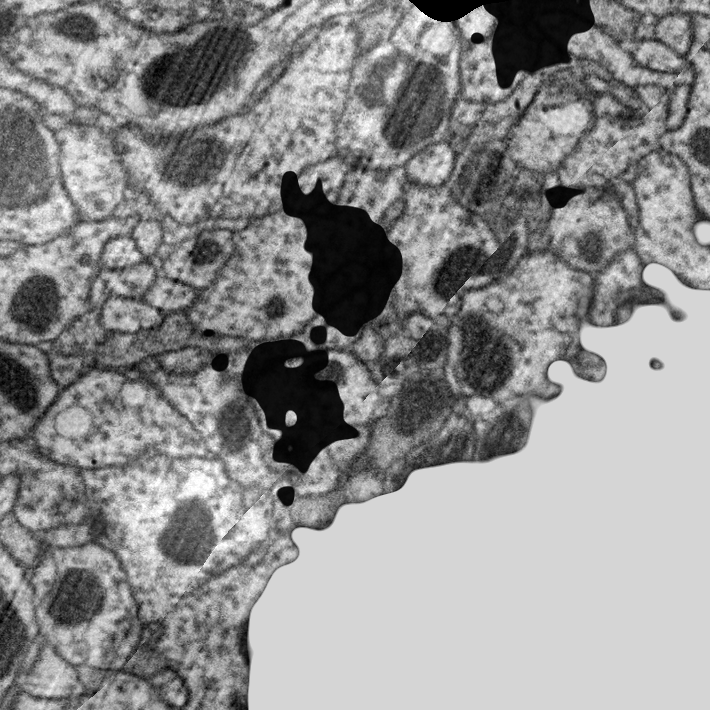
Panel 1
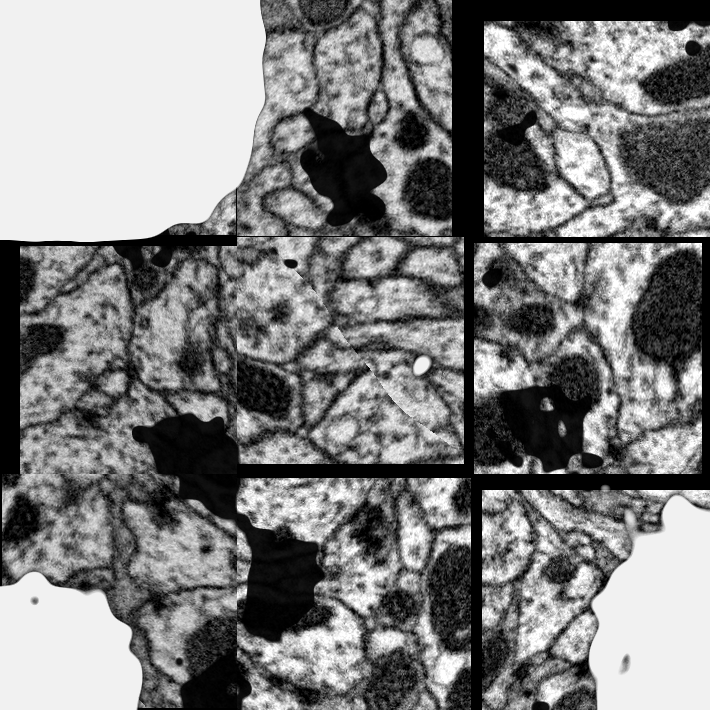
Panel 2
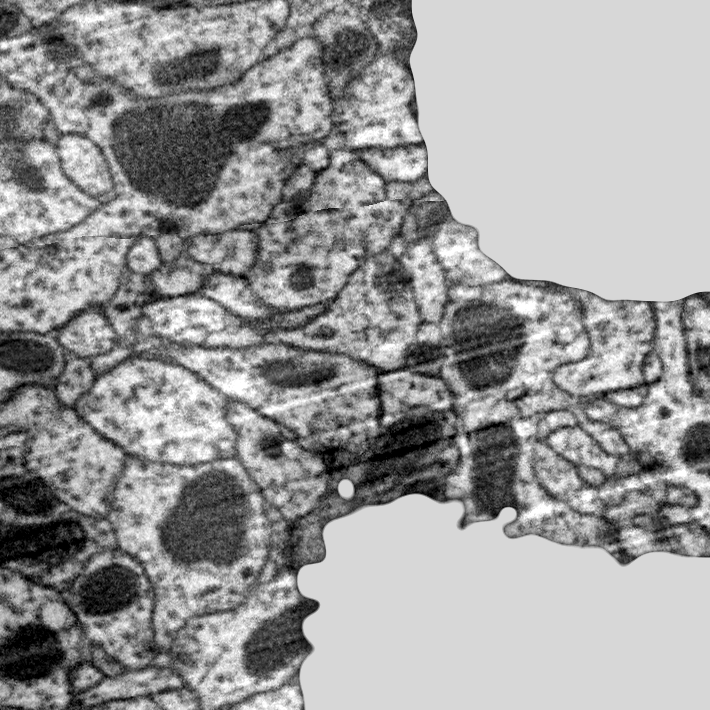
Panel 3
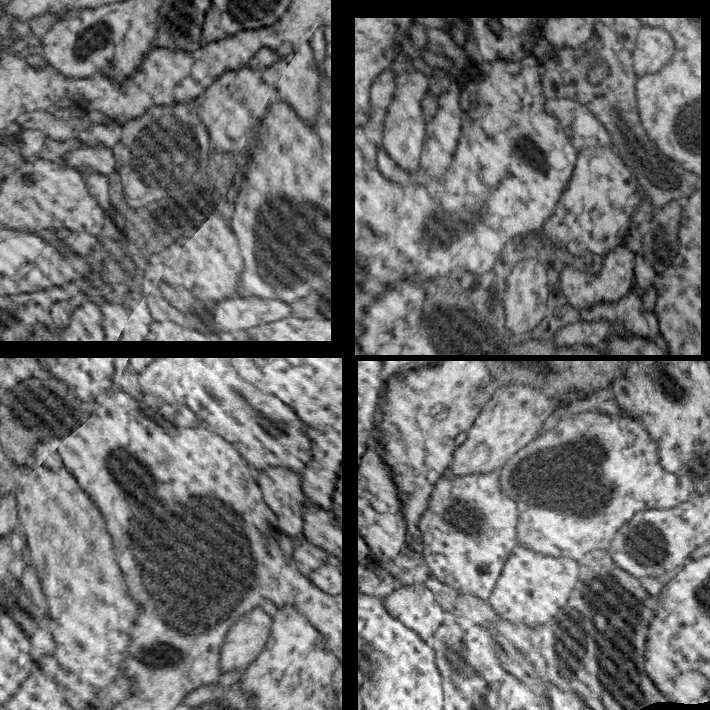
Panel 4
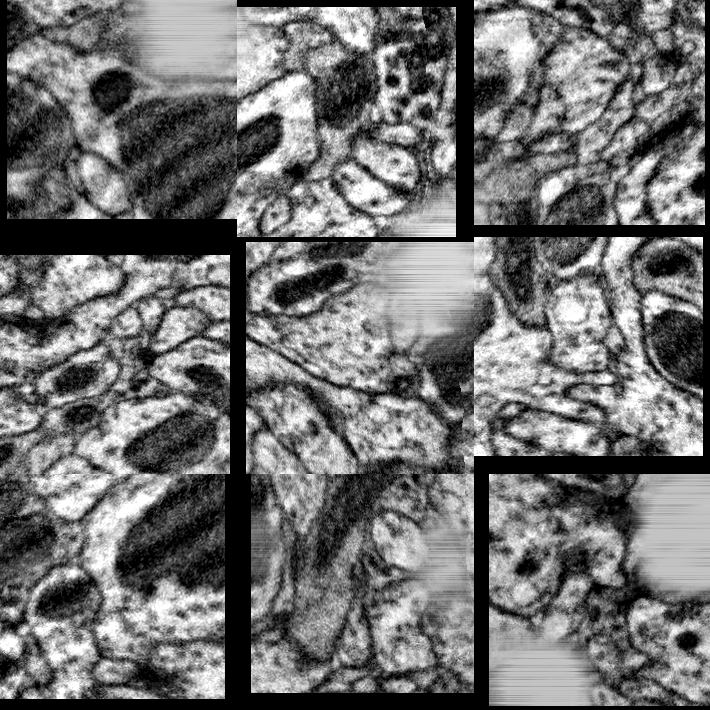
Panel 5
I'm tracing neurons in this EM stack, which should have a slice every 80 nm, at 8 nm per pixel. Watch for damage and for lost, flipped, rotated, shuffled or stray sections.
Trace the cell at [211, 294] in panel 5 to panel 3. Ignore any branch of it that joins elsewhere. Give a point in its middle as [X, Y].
[233, 252]

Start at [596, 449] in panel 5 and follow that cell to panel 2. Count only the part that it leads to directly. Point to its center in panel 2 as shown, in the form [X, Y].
[298, 211]

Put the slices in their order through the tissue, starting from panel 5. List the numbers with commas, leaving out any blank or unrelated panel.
5, 4, 3, 2, 1

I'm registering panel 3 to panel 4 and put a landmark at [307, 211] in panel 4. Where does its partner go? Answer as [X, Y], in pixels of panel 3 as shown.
[509, 352]

